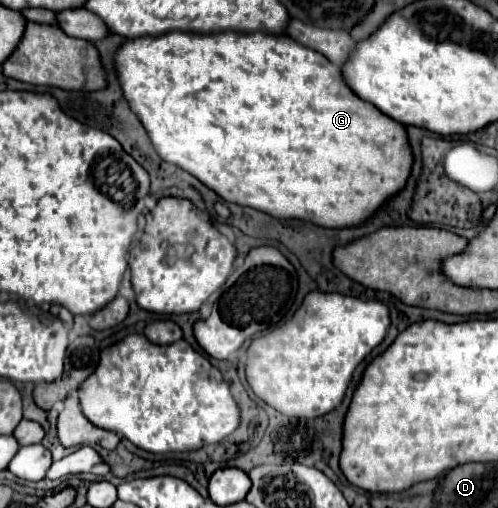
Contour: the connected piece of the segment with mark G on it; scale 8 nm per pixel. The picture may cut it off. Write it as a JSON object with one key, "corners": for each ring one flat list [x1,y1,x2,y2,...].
{"corners":[[172,31,164,33,160,37,140,37,134,41,126,41,116,51,116,67,118,67,118,79,124,89,124,95,132,107,132,111,138,115,142,125,146,127,158,155,182,167,196,179,200,179,206,187,216,191,226,203,236,203,242,207,252,207,256,211,268,213,276,219,302,219,310,221,314,225,326,227,326,229,344,229,344,227,360,227,364,221,368,221,390,197,400,193,406,187,406,181,412,171,414,155,412,147,408,143,406,127,388,115,384,115,380,109,376,109,372,103,360,99,344,81,342,67,336,63,330,63,324,55,320,55,314,49,302,47,298,41,290,39,288,35,266,35,266,33,216,33,216,35,196,35,196,33,182,33]]}

